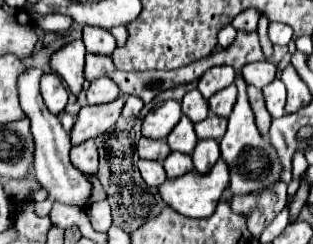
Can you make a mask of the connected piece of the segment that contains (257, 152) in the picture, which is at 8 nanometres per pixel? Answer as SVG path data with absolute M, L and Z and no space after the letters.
M240 70L236 71L234 83L238 88L238 98L230 117L228 117L228 131L220 139L220 151L222 151L222 159L230 167L232 193L250 193L250 191L258 191L258 189L268 187L274 181L278 181L282 167L280 167L280 161L274 153L274 147L264 141L264 137L258 133L258 129L254 125L254 113L252 113L250 103L248 103L246 83L242 81Z

